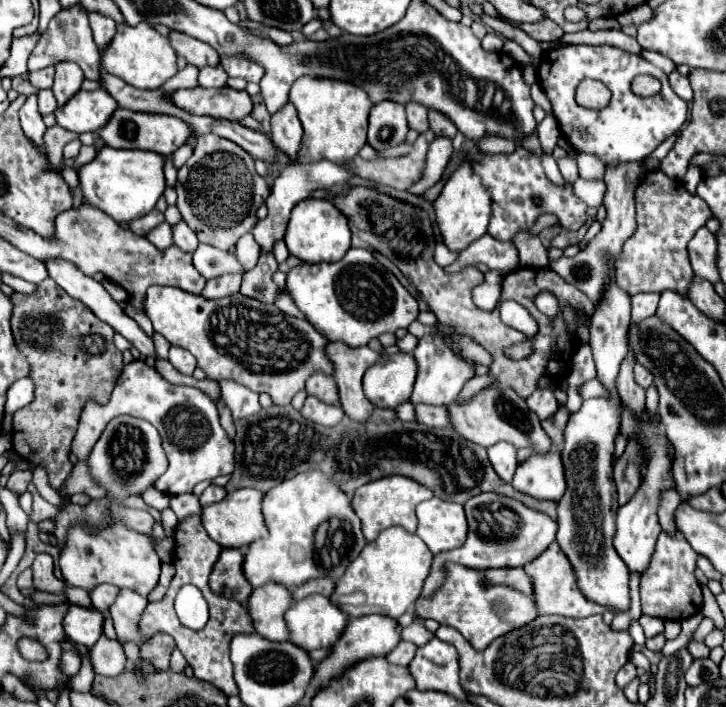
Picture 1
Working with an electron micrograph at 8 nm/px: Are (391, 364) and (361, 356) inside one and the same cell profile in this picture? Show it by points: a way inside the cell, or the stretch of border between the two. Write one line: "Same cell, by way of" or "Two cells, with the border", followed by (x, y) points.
Two cells, with the border (375, 407), (364, 395), (363, 376), (368, 367), (371, 367), (383, 356)

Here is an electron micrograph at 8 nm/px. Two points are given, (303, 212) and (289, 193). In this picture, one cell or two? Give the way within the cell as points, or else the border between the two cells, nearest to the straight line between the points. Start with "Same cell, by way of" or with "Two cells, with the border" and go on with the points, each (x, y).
Two cells, with the border (283, 240), (288, 221), (290, 220), (292, 209), (298, 203), (300, 203), (300, 201), (309, 198)

